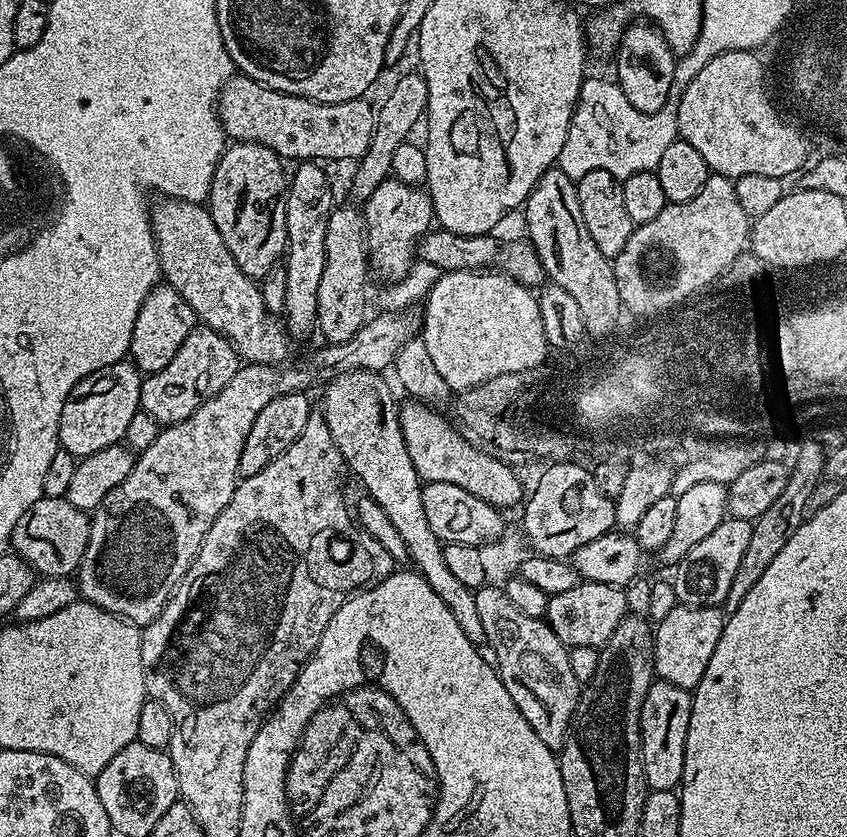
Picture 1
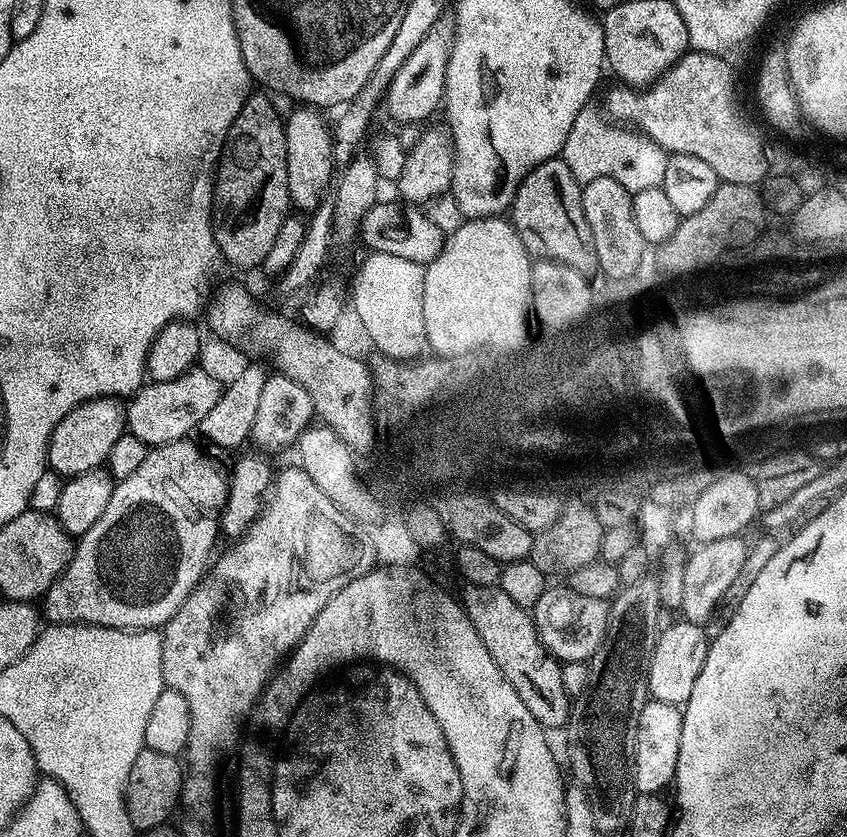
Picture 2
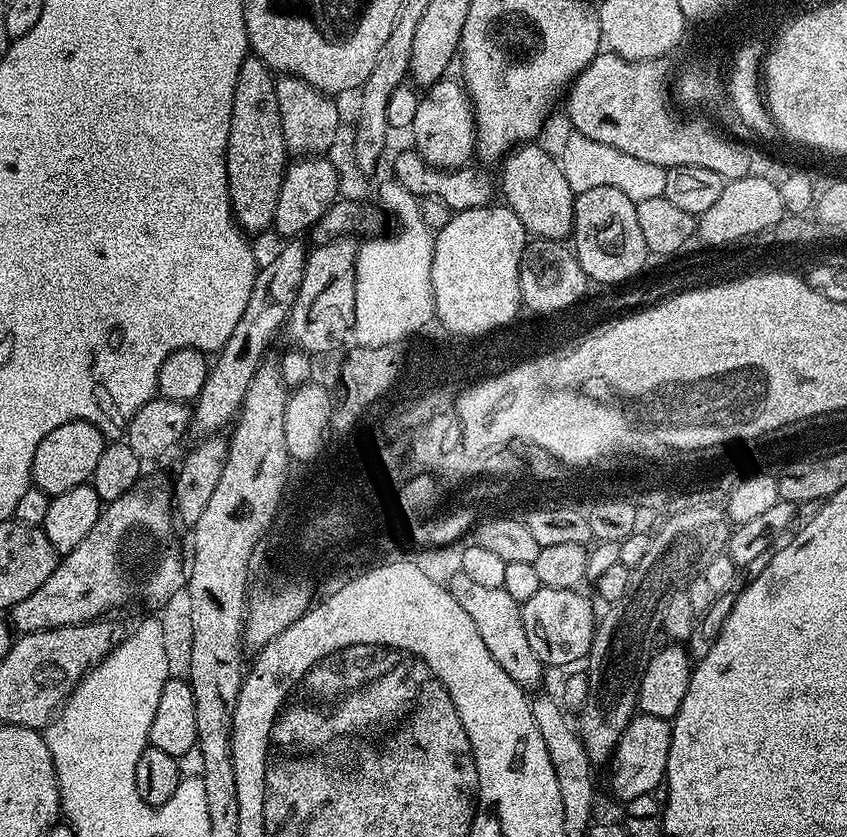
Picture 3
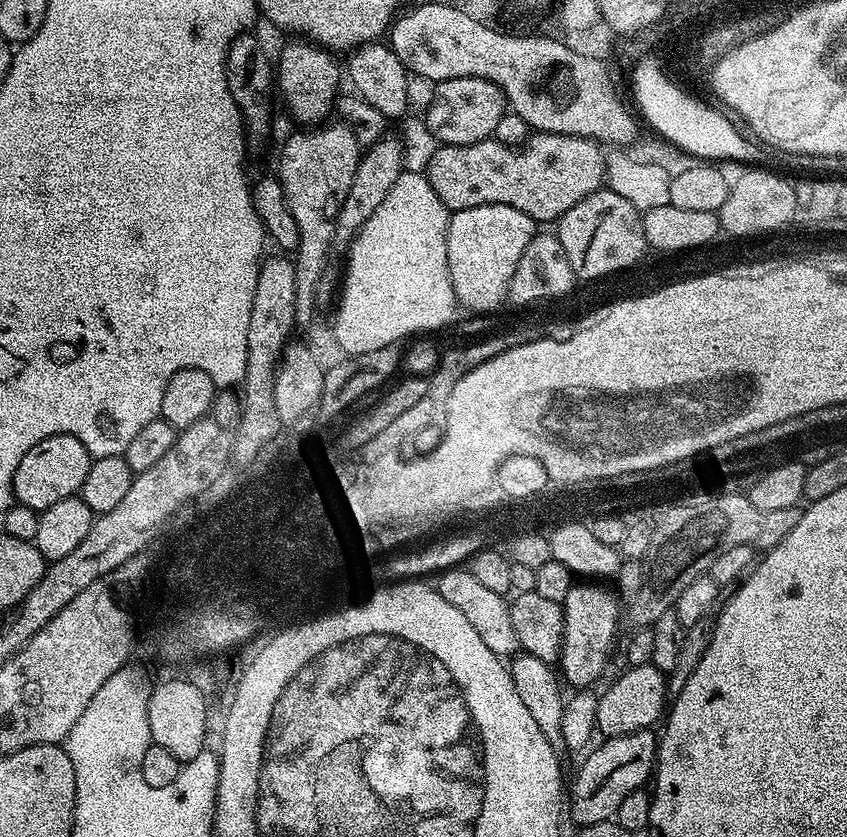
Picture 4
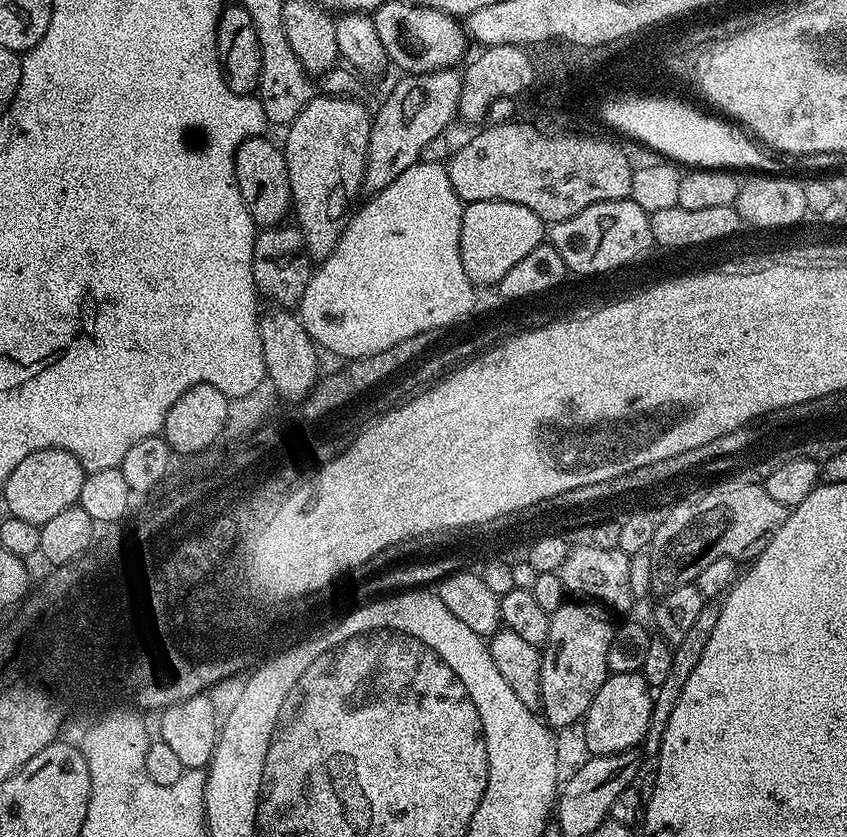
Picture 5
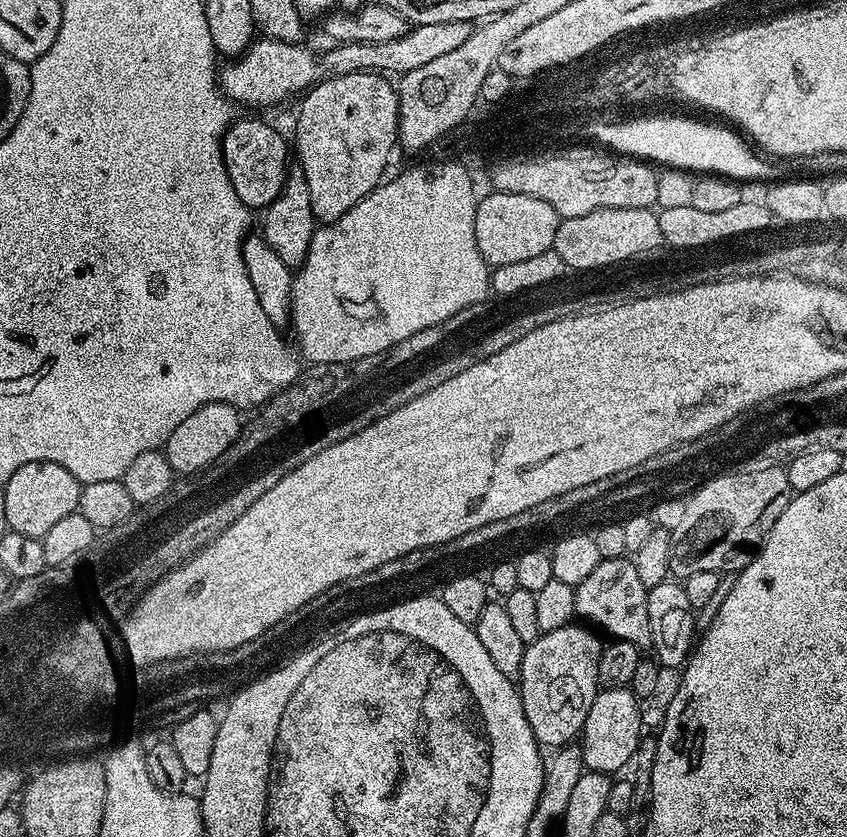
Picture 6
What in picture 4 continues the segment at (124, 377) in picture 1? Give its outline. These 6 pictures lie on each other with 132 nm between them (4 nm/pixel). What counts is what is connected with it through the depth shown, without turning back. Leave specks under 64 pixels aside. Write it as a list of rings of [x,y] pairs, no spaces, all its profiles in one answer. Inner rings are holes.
[[[63,432],[50,438],[42,438],[38,446],[30,446],[30,450],[26,450],[22,462],[18,462],[18,470],[14,470],[12,494],[15,503],[25,504],[41,513],[54,506],[54,502],[62,502],[62,498],[77,495],[82,482],[86,482],[86,474],[93,459],[79,435]]]

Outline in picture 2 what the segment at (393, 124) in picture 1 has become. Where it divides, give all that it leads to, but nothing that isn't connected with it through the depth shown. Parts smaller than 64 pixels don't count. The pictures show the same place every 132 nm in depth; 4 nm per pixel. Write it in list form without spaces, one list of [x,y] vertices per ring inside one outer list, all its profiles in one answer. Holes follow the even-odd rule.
[[[434,30],[418,42],[418,46],[402,62],[398,74],[394,74],[394,82],[390,82],[386,97],[386,109],[397,120],[397,125],[420,124],[432,115],[437,115],[444,98],[446,82],[446,66],[448,65],[448,49],[451,47],[451,37],[447,31]]]

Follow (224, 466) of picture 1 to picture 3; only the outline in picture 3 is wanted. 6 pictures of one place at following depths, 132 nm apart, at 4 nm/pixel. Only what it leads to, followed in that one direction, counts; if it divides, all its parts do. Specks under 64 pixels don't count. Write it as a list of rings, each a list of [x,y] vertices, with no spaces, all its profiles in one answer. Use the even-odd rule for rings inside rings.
[[[137,486],[130,489],[126,494],[122,494],[122,498],[111,501],[101,511],[98,522],[94,522],[94,530],[90,530],[90,534],[86,534],[86,538],[82,538],[82,542],[78,542],[78,546],[74,546],[74,550],[63,553],[62,559],[57,563],[55,570],[50,574],[50,578],[46,578],[46,582],[42,582],[42,586],[38,586],[38,590],[34,590],[34,594],[30,594],[30,598],[22,598],[22,602],[18,602],[10,609],[10,624],[17,633],[25,632],[41,632],[42,630],[50,630],[51,628],[61,628],[62,626],[74,626],[75,624],[89,624],[92,620],[101,619],[105,614],[112,614],[115,608],[124,608],[127,604],[145,604],[148,608],[156,608],[159,604],[164,604],[176,591],[183,589],[186,584],[186,560],[180,557],[180,548],[176,545],[176,528],[172,525],[172,504],[174,508],[174,500],[164,488],[144,488],[145,486]]]

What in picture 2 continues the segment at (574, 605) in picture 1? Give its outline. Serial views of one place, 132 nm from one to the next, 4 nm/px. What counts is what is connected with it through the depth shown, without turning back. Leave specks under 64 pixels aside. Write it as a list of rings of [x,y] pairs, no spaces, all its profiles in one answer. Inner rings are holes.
[[[550,586],[531,608],[536,632],[551,656],[561,662],[589,661],[606,635],[609,601],[576,594],[567,586]]]

